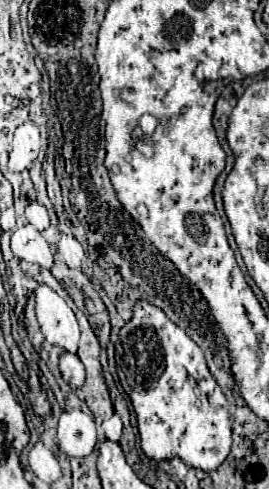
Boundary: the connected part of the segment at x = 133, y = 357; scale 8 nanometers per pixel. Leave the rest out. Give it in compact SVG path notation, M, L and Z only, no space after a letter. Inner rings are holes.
M138 301L134 307L134 317L120 329L120 341L116 345L116 369L122 383L122 389L128 393L140 431L140 443L144 455L154 461L170 461L174 457L182 459L192 469L202 469L212 473L222 465L232 447L232 431L228 419L226 397L218 387L216 379L210 375L208 365L204 361L202 349L172 323L162 309L150 305L148 301Z

